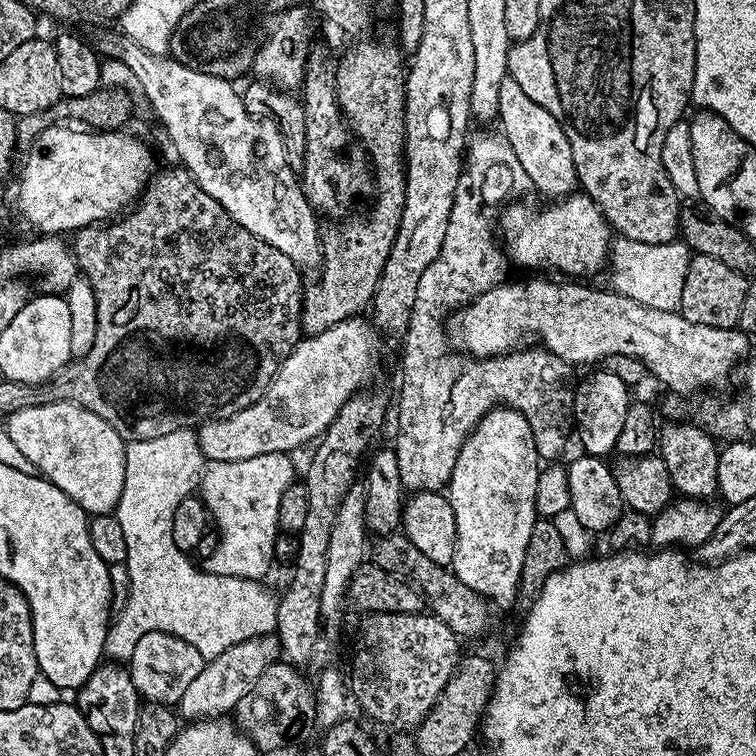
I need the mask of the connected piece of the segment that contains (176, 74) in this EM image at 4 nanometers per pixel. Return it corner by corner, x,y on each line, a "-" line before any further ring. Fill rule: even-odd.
119,30
102,33
94,40
94,47
101,57
120,59
130,66
139,84
143,85
151,115
160,119
173,150
180,155
179,163
195,178
198,186
202,186
202,190
206,190
206,194
210,194
210,198
214,198
214,202
218,202
218,206
222,206
222,210
238,222
238,226
250,230
254,238
262,238
262,242
274,246
274,250
282,250
282,254
286,254
286,258
293,260
301,270
307,270
321,259
322,228
316,225
318,213
306,198
297,169
288,164
284,139
271,123
246,110
244,97
238,88
236,92
237,85
233,81
223,80
214,74
202,74
202,70
194,70
168,54
150,54
150,50
142,50
134,38

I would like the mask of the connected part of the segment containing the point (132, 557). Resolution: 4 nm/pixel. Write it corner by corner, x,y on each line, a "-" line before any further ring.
182,426
173,432
163,432
158,438
146,438
145,440
133,440
124,449
126,454
126,482
122,486
122,498
118,502
114,515
118,518
118,523
122,526
122,531
126,537
126,569
128,568
128,588
132,593
124,600
124,609
120,613
115,613
114,619
111,621
108,637
104,643
107,655
116,662
128,662
132,659
132,651
138,642
138,638
142,638
142,634
147,632
169,632
172,636
182,638
186,642
190,642
190,646
194,646
194,650
198,650
198,654
202,654
205,658
211,658
222,654
222,650
230,650
230,646
234,646
238,642
246,642
255,636
267,636
275,633
276,619
278,618
278,599
277,593
272,593
270,589
263,588
265,585
258,580
243,580
237,576
219,576
218,574
210,574
205,572
203,567
191,564
189,557
185,552
174,546
171,538
171,519
174,518
174,510
178,504
187,496
193,495
199,489
200,476
204,473
204,451
200,448
200,440
195,431
192,432
191,427

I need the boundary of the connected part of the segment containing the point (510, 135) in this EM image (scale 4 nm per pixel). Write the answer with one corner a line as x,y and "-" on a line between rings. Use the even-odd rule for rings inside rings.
508,75
502,78
502,90
498,90
499,131
510,142
514,154
518,154
518,162
522,162
522,170
530,174
533,189
548,198
563,198
577,191
578,181
574,170
574,158
570,154
570,142
554,114
550,110
542,110
534,98
526,98
522,94
522,86
514,82

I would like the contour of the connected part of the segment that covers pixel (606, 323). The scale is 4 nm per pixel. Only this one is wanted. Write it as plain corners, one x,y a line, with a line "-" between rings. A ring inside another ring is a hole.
520,280
517,284
512,283
505,282
497,288
491,288
486,294
477,296
471,304
463,305
451,313
452,321
447,321
446,328
451,343
461,353
477,358
505,356
535,341
532,339
537,336
540,339
537,341
543,347
573,366
596,366
610,354
630,354
630,358
638,358
648,367
651,379
665,384
672,392
696,392
699,388
712,388
722,383
731,374
732,367
736,363
739,365
749,355
750,336
747,332
688,322
679,311
654,310
654,306
642,306
634,302
634,298
626,298
607,287
591,288
588,282
555,284
552,280

